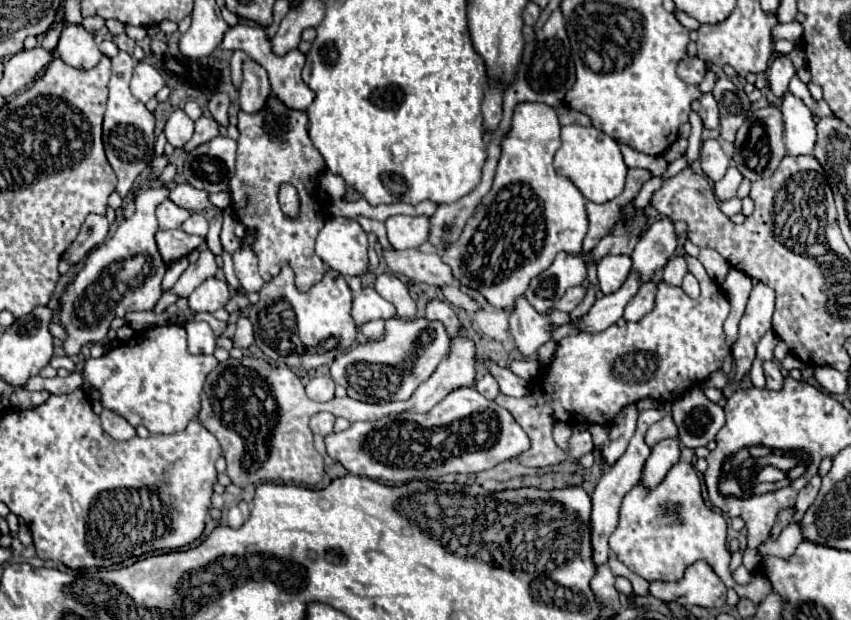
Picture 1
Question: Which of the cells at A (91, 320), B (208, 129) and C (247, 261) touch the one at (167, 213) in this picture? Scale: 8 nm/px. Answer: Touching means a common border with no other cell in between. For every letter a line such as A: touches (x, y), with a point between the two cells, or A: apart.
A: touches (155, 213)
B: apart
C: apart

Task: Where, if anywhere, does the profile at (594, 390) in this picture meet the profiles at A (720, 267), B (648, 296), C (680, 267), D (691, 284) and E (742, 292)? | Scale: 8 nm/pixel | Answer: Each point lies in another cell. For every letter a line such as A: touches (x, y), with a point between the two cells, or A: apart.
A: touches (702, 267)
B: touches (643, 315)
C: touches (686, 261)
D: touches (698, 285)
E: touches (728, 314)

